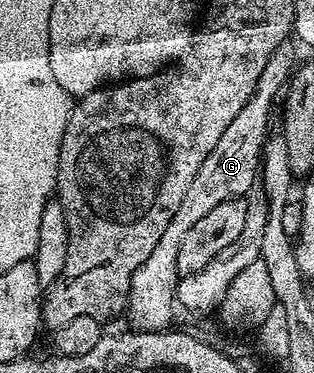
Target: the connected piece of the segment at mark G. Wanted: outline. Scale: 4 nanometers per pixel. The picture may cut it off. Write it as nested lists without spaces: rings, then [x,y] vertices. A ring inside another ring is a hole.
[[[290,40],[283,41],[276,50],[269,55],[268,63],[264,66],[263,73],[256,84],[252,98],[244,104],[239,114],[232,118],[212,153],[208,154],[192,183],[180,202],[179,209],[172,216],[156,247],[148,256],[146,262],[142,263],[130,283],[130,293],[127,296],[126,316],[130,318],[133,329],[137,331],[160,331],[167,329],[173,322],[172,316],[176,313],[174,302],[175,288],[180,279],[176,270],[177,255],[180,254],[181,243],[184,237],[200,222],[201,218],[209,213],[220,203],[233,199],[245,197],[253,184],[258,180],[261,165],[262,145],[265,144],[270,134],[270,114],[272,112],[272,101],[281,95],[283,87],[289,83],[289,79],[297,65],[295,43]]]

